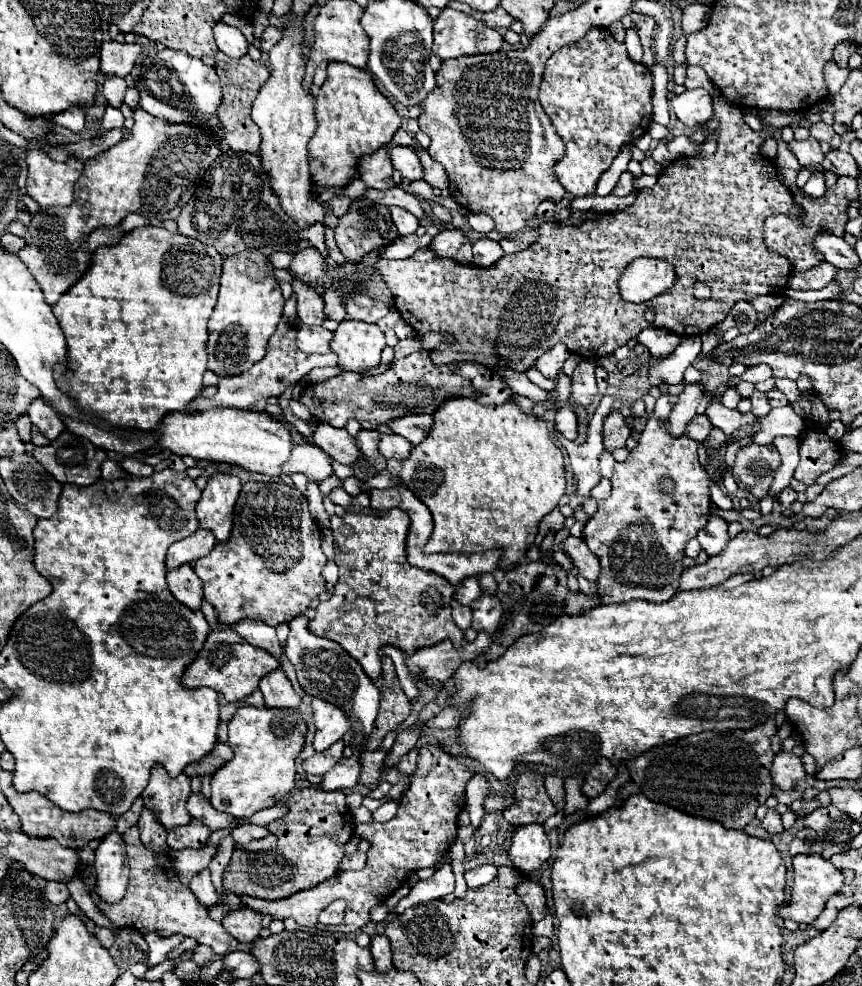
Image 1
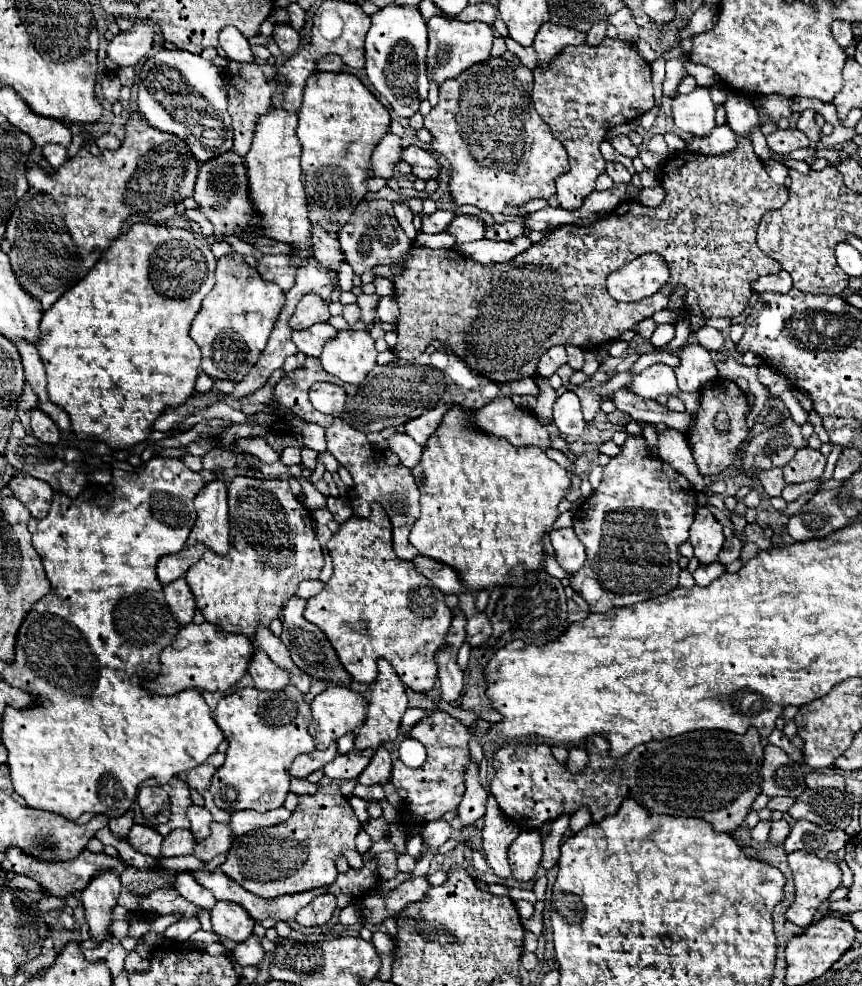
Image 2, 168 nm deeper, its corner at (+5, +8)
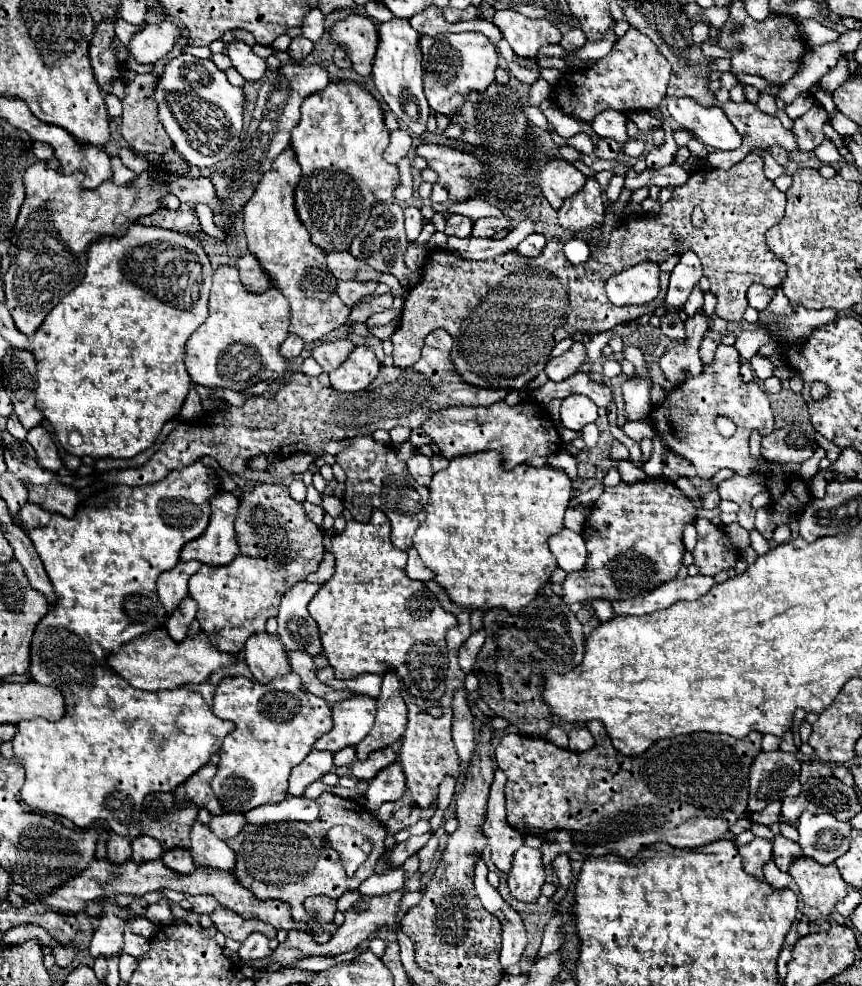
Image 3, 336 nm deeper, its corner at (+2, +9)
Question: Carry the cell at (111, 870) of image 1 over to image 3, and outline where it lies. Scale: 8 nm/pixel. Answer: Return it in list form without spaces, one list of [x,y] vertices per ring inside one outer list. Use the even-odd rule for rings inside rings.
[[[111,899],[103,901],[105,915],[99,919],[99,929],[93,933],[89,953],[93,959],[97,957],[113,957],[123,951],[123,929],[127,911],[115,905]]]

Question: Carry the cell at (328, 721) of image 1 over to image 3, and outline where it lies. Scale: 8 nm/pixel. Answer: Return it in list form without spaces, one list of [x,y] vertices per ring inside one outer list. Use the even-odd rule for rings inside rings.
[[[353,695],[351,699],[331,705],[331,709],[335,727],[327,735],[319,737],[315,749],[337,753],[343,747],[353,747],[365,739],[373,727],[377,705],[375,699],[367,695]]]

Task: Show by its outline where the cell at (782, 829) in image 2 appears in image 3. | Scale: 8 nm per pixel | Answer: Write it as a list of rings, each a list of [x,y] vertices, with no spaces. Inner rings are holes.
[[[777,835],[773,841],[773,861],[781,871],[787,871],[789,865],[801,857],[801,845],[785,839],[783,835]]]

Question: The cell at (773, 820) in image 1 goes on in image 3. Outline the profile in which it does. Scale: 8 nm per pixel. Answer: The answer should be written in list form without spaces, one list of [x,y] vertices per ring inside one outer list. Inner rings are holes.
[[[755,837],[751,843],[741,845],[739,853],[743,857],[743,869],[755,879],[763,879],[763,865],[771,859],[771,841]]]

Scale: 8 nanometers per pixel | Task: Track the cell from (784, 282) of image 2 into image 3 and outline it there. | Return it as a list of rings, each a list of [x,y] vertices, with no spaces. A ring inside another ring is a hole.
[[[751,285],[747,289],[747,303],[749,303],[749,307],[753,307],[753,309],[757,309],[761,313],[769,305],[769,301],[773,297],[773,291],[775,289],[765,287],[765,285]]]

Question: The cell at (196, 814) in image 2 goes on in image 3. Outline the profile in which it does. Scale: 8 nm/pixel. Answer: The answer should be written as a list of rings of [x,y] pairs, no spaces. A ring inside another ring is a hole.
[[[195,823],[191,829],[191,857],[195,867],[217,869],[217,871],[235,871],[235,853],[221,841],[209,827],[203,823]]]

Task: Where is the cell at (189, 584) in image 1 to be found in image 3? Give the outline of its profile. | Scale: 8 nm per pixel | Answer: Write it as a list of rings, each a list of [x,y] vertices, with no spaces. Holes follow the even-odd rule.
[[[191,597],[183,599],[181,605],[175,609],[175,613],[167,621],[167,633],[173,641],[183,641],[185,639],[187,629],[195,619],[195,613],[197,613],[197,603]]]

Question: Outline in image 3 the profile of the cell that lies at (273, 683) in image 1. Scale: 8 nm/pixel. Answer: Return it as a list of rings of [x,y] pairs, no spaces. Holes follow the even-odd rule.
[[[267,631],[247,639],[245,661],[259,683],[269,683],[271,679],[291,671],[285,645],[281,643],[279,635],[271,635]]]

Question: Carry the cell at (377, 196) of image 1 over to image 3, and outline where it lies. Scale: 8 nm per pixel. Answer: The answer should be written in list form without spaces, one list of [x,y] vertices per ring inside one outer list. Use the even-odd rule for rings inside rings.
[[[453,215],[447,219],[445,225],[445,235],[455,235],[455,237],[469,237],[473,229],[473,219],[463,217],[463,215]]]

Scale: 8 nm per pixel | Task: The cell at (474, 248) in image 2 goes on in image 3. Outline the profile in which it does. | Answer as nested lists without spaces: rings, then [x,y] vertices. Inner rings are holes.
[[[533,233],[533,235],[529,235],[525,241],[521,241],[521,245],[517,247],[517,251],[519,251],[521,255],[525,255],[525,257],[537,257],[537,255],[541,255],[545,243],[547,243],[547,239],[545,239],[543,235]]]

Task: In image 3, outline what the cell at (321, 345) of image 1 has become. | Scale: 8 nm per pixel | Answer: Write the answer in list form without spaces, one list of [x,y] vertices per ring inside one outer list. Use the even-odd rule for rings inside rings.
[[[337,339],[333,343],[319,343],[313,347],[313,359],[323,367],[325,373],[335,371],[341,363],[345,363],[345,357],[351,355],[355,343],[349,339]]]

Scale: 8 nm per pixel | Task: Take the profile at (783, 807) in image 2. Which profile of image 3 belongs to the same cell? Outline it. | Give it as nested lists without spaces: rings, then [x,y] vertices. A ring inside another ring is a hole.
[[[773,801],[771,805],[767,805],[763,811],[757,811],[757,813],[747,813],[749,815],[749,821],[751,823],[759,823],[759,825],[771,825],[771,823],[777,823],[781,819],[781,801]]]

